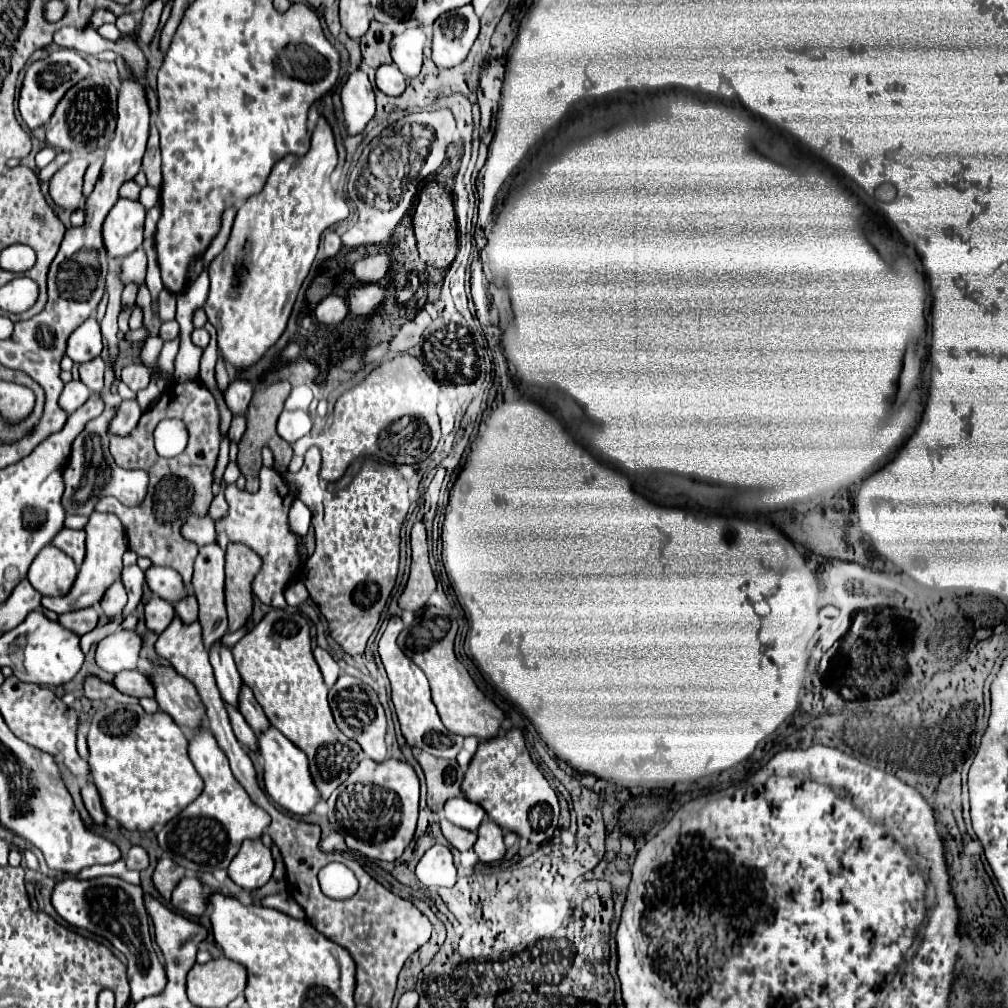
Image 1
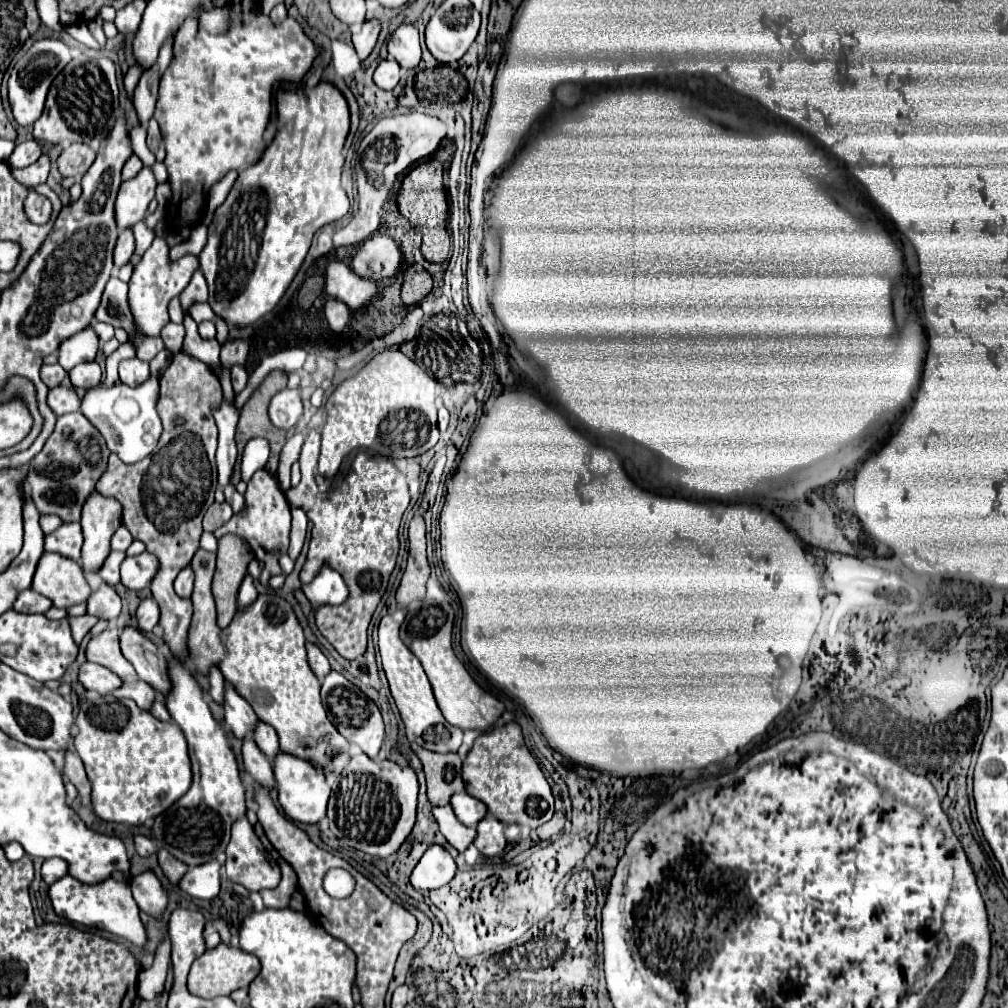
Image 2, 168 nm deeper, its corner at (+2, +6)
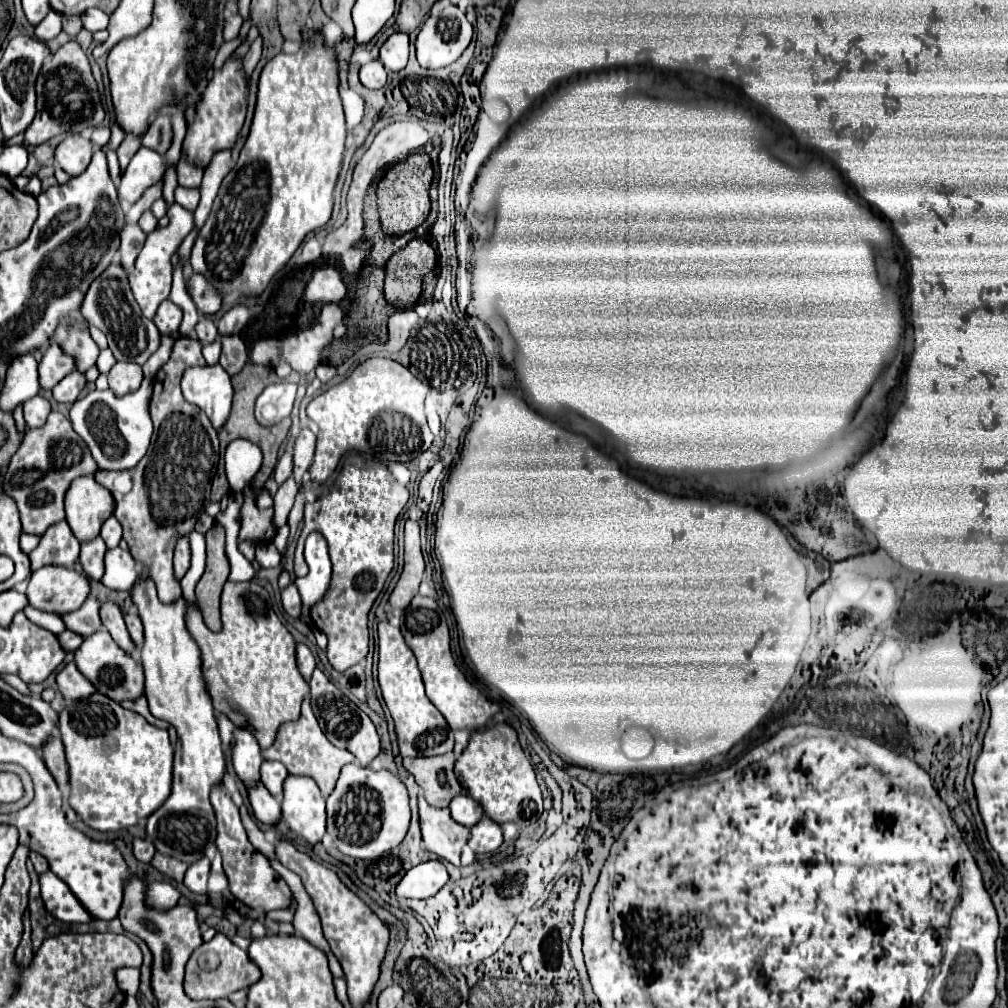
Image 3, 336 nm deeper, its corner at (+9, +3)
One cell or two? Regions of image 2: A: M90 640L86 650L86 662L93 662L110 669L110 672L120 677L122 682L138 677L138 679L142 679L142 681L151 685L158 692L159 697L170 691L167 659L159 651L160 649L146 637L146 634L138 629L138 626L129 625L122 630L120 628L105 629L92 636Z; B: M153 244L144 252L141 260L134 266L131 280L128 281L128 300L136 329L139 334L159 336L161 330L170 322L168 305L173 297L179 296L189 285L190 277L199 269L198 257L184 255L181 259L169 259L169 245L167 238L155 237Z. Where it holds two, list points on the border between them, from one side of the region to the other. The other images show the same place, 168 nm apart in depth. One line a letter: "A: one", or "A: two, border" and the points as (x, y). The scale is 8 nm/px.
A: two, border (120, 630), (119, 648), (137, 676)
B: one

